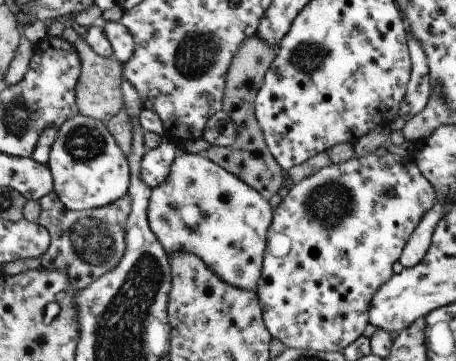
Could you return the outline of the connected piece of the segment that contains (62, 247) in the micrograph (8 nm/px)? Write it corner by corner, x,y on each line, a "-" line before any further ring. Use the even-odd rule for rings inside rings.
55,191
43,196
38,204
41,212
37,220
51,236
48,250
39,258
42,268
61,271
68,277
70,288
79,291
112,270
125,253
127,218
131,211
131,198
126,193
116,202
83,211
71,211
64,206

